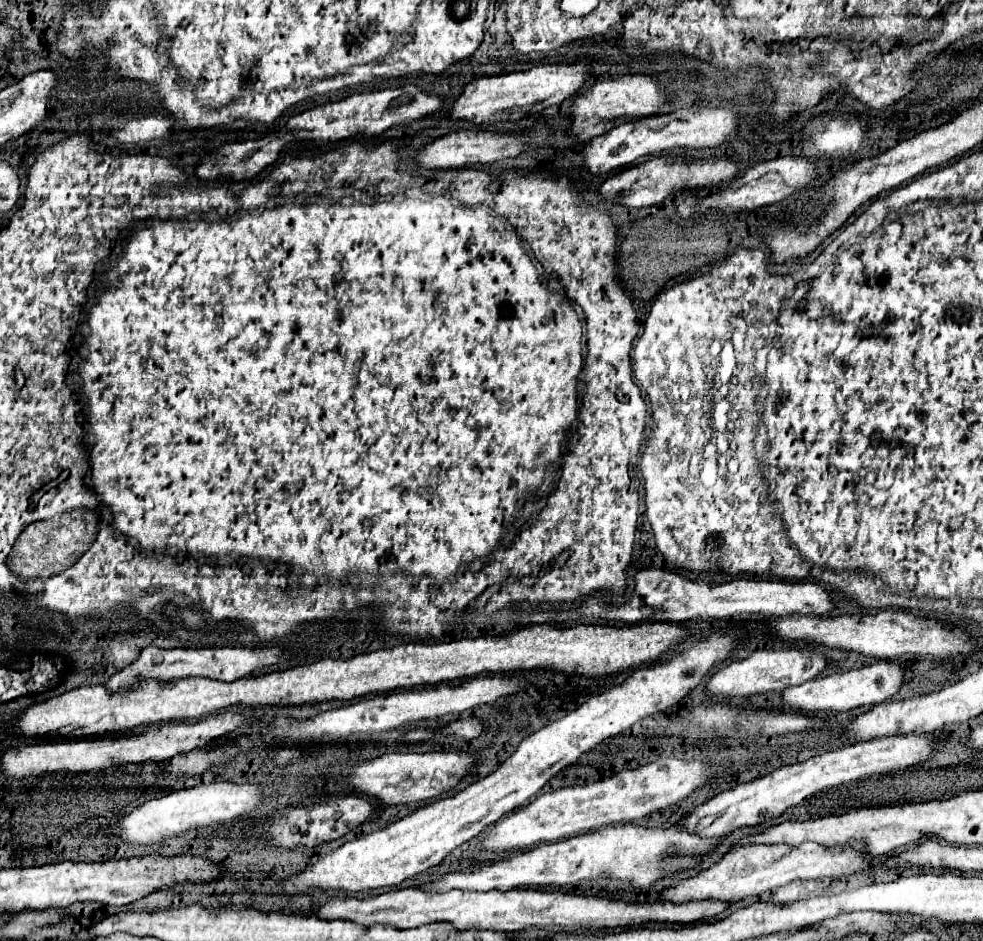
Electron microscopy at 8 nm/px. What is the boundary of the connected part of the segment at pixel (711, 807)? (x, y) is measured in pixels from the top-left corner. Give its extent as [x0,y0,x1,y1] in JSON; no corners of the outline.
[673,735,935,837]

